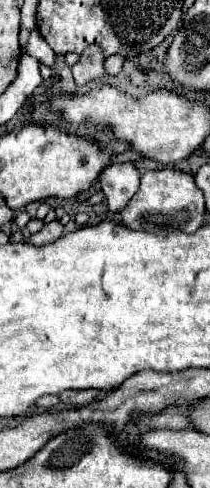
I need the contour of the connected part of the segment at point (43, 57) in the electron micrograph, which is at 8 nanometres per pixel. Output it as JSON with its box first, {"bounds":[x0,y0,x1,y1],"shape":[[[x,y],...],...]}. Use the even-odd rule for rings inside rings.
{"bounds":[23,30,55,66],"shape":[[[31,30],[29,42],[27,42],[27,46],[23,48],[23,54],[37,58],[37,60],[39,60],[41,64],[45,64],[45,66],[53,66],[53,62],[55,62],[55,52],[53,52],[53,50],[49,48],[49,44],[39,36],[37,30]]]}

